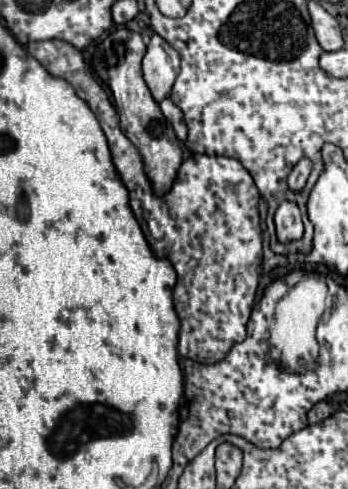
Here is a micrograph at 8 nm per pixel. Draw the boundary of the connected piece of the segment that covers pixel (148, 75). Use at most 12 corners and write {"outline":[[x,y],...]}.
{"outline":[[159,34],[143,58],[143,78],[157,102],[179,74],[179,52]]}

